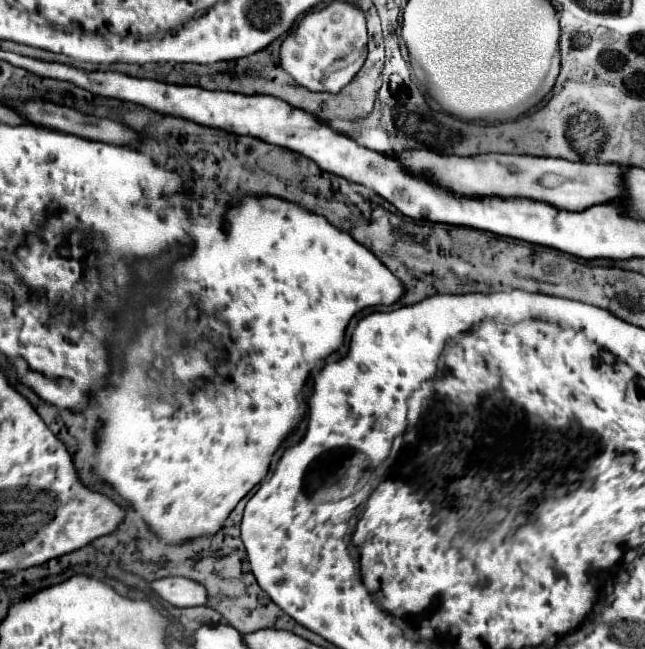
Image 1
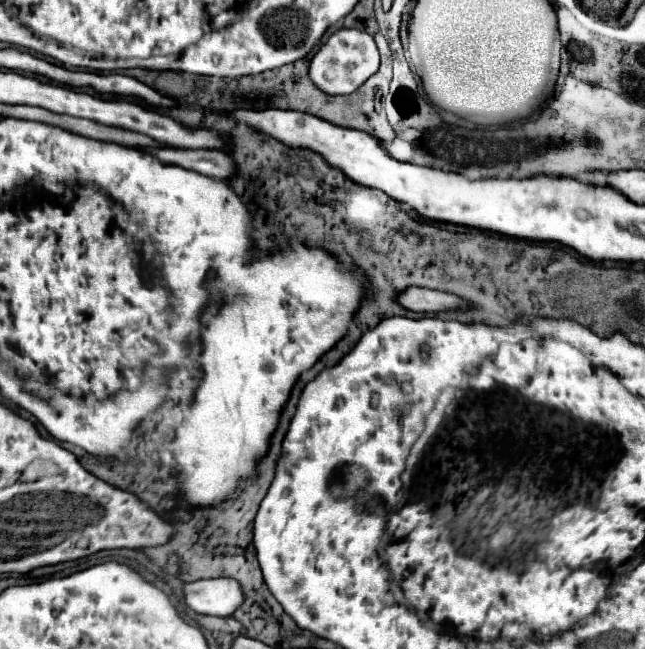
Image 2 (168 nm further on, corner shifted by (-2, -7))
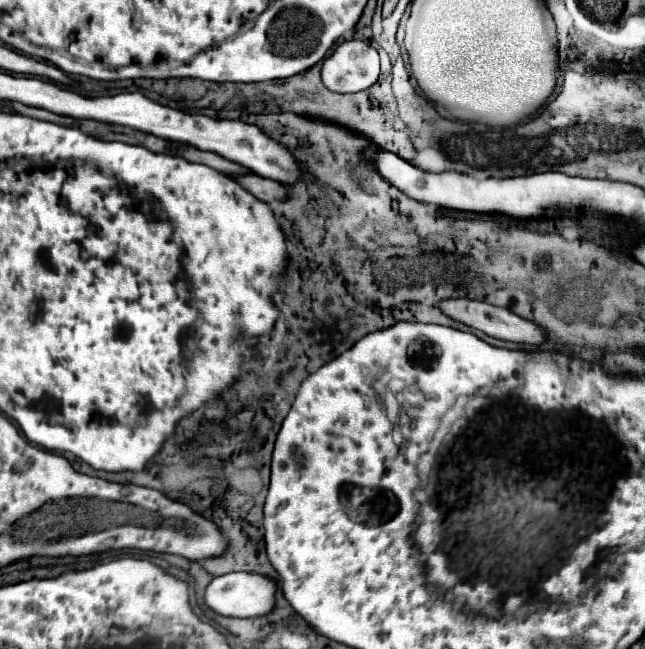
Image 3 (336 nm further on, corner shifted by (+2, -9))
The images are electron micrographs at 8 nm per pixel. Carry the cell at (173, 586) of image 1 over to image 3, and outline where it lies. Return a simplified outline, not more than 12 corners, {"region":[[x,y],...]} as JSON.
{"region":[[228,573],[206,589],[226,617],[266,617],[278,583],[260,573]]}

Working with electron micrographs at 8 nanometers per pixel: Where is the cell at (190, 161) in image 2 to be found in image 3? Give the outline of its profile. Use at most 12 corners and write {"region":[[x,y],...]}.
{"region":[[260,175],[236,179],[258,199],[286,201],[288,191],[282,183]]}

